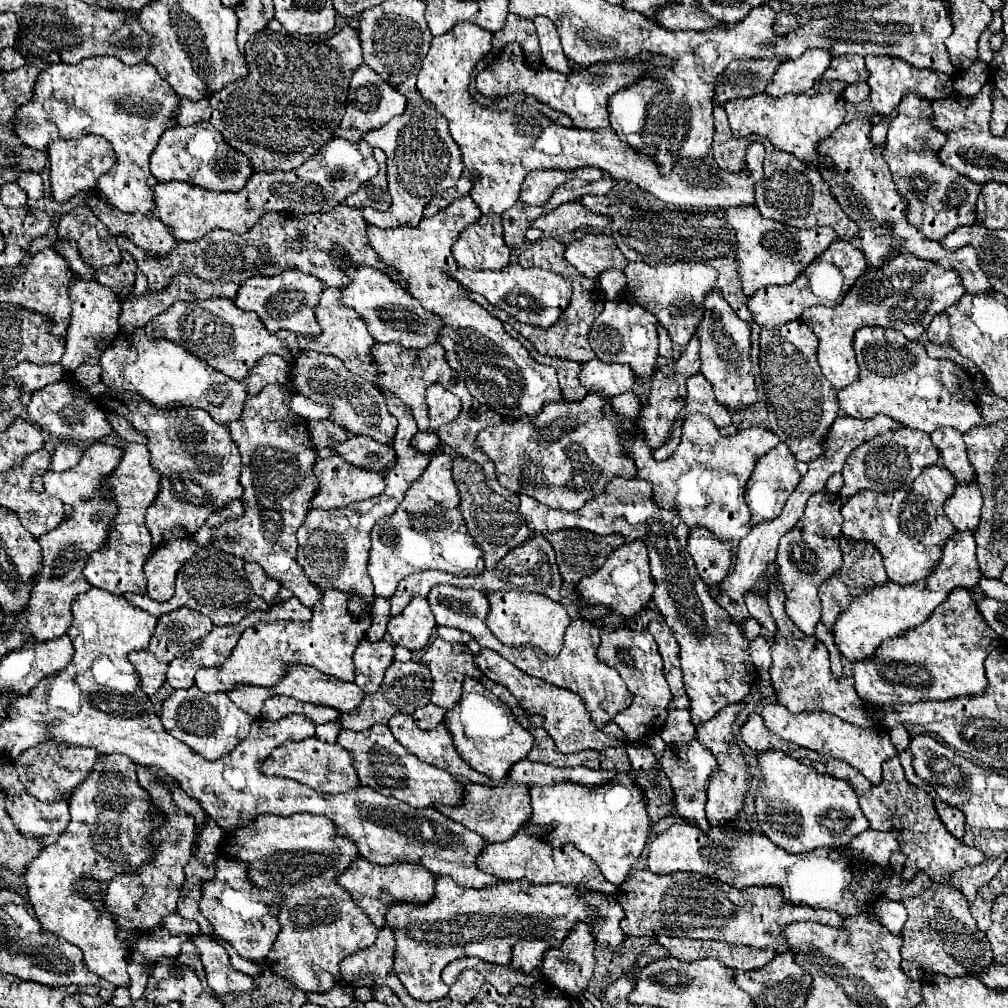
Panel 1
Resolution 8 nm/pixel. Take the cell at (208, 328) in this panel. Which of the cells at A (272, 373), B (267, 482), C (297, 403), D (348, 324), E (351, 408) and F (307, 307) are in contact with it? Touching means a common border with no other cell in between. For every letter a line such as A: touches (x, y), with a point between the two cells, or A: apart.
A: touches (213, 367)
B: apart
C: apart
D: touches (298, 343)
E: touches (297, 360)
F: touches (262, 321)

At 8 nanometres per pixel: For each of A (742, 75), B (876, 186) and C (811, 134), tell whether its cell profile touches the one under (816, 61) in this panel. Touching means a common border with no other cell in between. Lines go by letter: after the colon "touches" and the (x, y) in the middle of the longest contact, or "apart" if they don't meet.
A: touches (774, 75)
B: apart
C: touches (785, 93)

